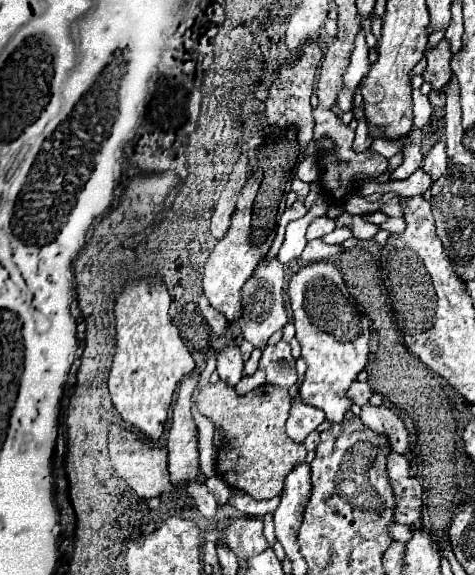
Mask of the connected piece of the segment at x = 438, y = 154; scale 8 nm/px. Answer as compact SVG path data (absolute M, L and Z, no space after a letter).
M437 141L429 155L423 159L421 163L421 169L433 179L437 181L445 171L447 171L447 155L445 155L445 141Z

